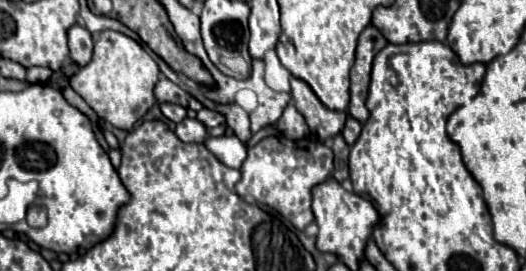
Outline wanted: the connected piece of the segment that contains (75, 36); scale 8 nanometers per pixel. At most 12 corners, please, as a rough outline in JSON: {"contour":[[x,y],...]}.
{"contour":[[73,25],[67,31],[71,59],[87,65],[93,55],[91,33]]}

